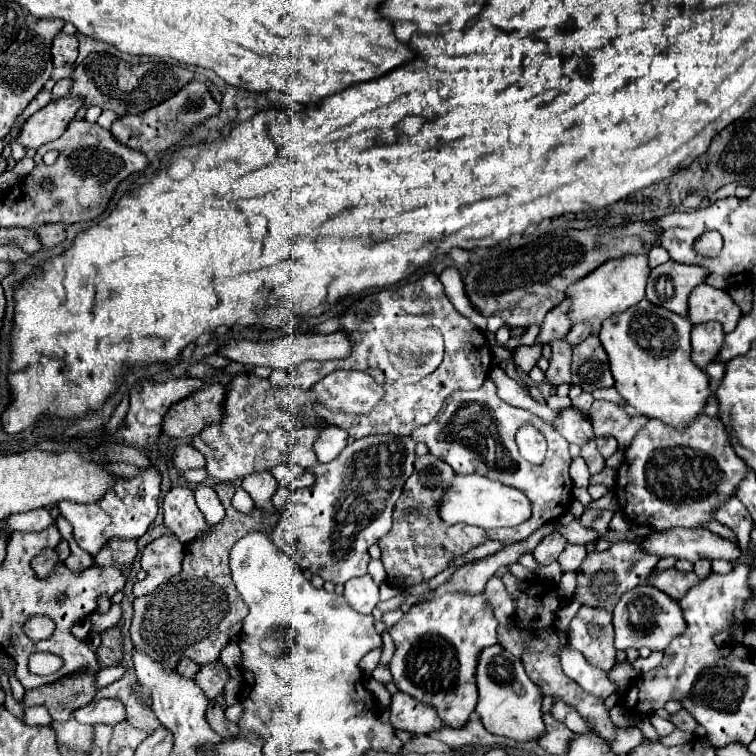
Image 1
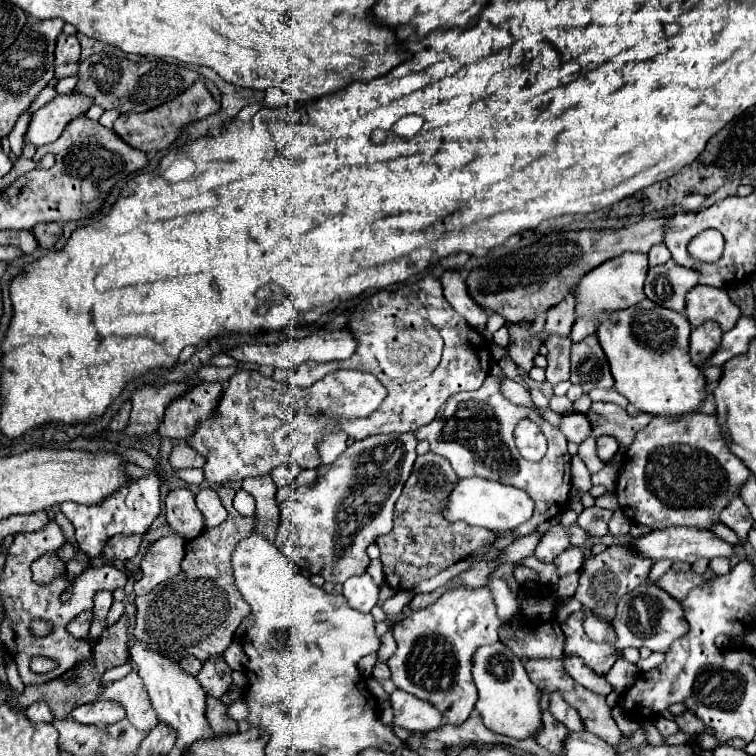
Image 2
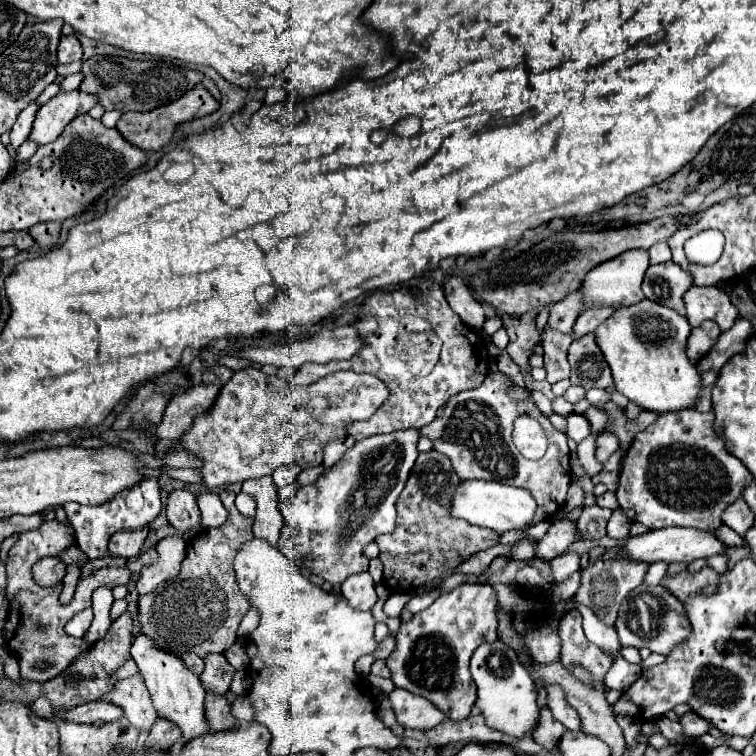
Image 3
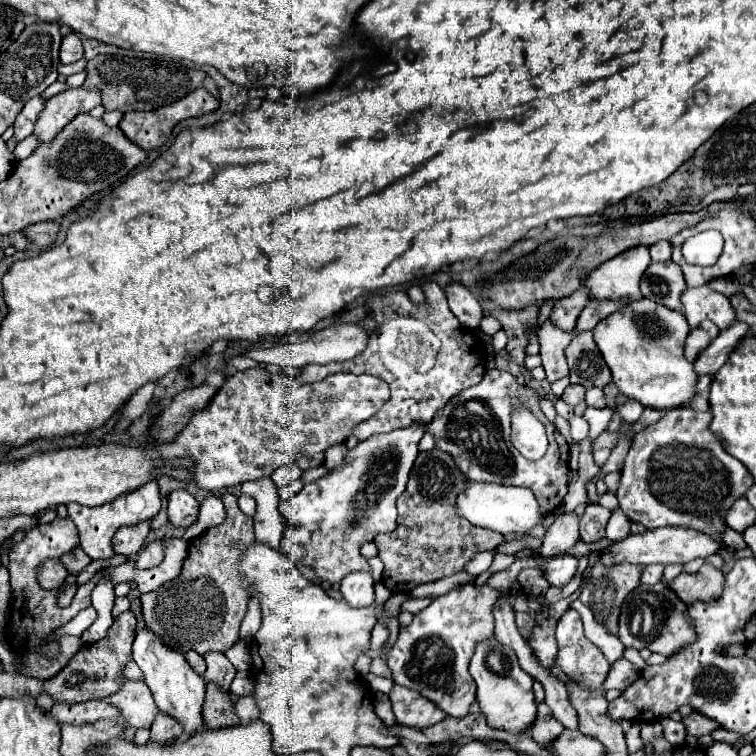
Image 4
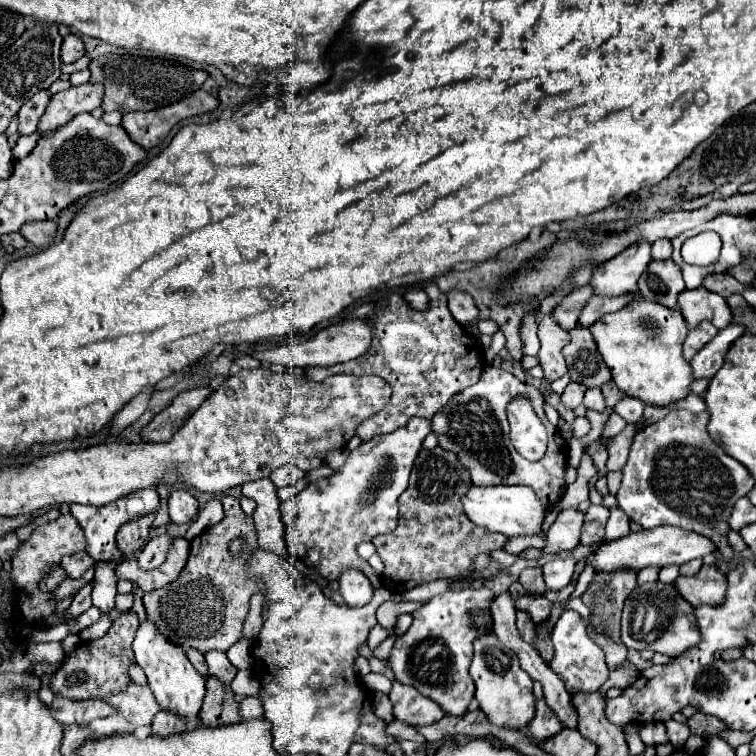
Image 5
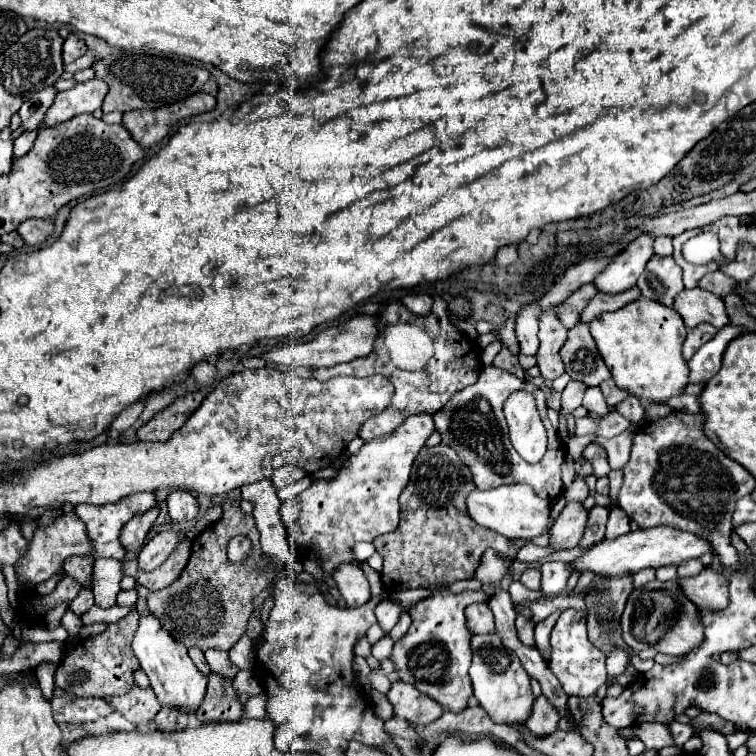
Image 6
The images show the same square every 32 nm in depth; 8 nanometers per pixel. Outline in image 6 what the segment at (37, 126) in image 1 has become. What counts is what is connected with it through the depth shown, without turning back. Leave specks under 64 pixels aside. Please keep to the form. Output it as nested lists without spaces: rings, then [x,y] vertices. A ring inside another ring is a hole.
[[[92,78],[88,82],[76,84],[72,90],[60,92],[50,106],[50,110],[44,116],[44,124],[52,126],[64,120],[70,120],[72,116],[94,112],[102,106],[104,96],[108,94],[108,84],[100,78]]]

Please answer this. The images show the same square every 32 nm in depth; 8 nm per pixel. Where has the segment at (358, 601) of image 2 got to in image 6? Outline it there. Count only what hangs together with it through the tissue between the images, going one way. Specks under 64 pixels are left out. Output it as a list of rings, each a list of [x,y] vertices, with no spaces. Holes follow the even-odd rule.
[[[344,562],[344,564],[338,564],[330,578],[334,580],[336,588],[340,590],[342,598],[346,600],[346,604],[350,608],[354,606],[362,606],[370,600],[370,586],[368,586],[368,580],[362,572],[360,566],[352,564],[352,562]]]

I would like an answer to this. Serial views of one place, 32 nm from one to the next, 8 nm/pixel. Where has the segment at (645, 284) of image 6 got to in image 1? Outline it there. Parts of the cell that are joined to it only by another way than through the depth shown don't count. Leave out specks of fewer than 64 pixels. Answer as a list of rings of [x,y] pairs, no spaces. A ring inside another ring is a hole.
[[[668,260],[666,264],[652,268],[648,276],[646,298],[656,306],[686,316],[688,294],[704,280],[704,276],[706,272],[700,266],[684,266]]]

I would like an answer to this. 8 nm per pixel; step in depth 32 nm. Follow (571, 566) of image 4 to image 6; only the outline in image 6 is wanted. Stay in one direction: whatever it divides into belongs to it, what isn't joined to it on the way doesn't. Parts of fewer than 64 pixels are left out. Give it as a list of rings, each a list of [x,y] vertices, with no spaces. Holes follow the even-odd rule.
[[[546,562],[540,566],[542,572],[542,598],[556,598],[564,588],[566,580],[570,576],[568,572],[568,562]]]

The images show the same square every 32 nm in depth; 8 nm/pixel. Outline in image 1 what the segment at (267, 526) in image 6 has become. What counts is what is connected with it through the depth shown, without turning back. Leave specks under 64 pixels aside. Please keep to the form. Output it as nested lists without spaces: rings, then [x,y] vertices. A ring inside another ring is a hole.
[[[260,472],[260,474],[246,476],[242,480],[242,488],[252,496],[252,500],[256,502],[256,508],[260,512],[276,514],[276,508],[272,504],[272,496],[276,492],[276,480],[270,472]]]

